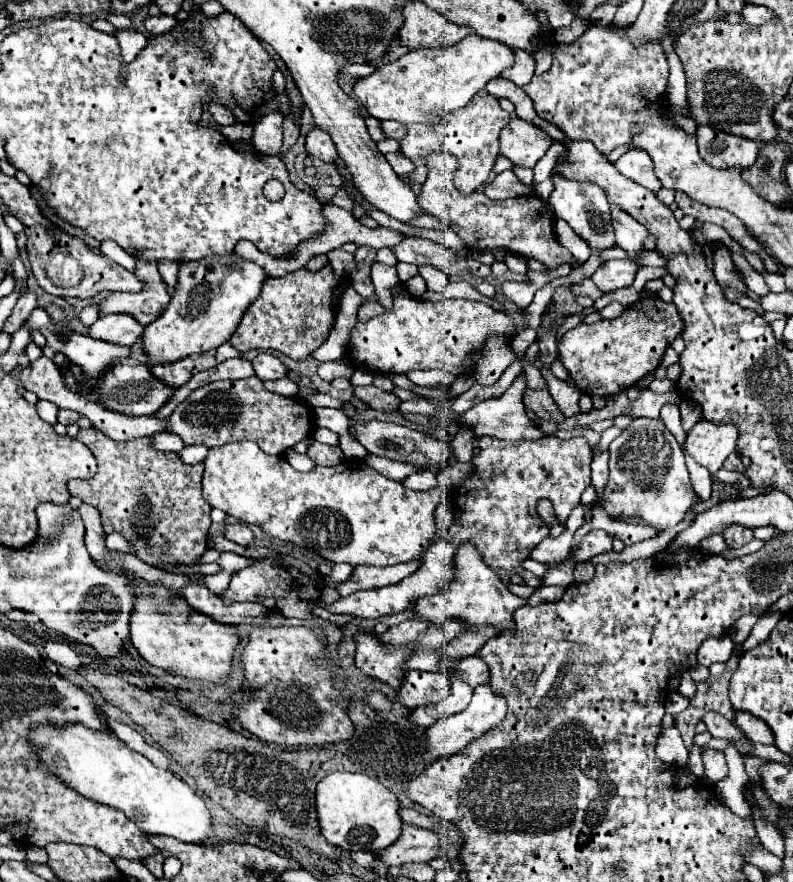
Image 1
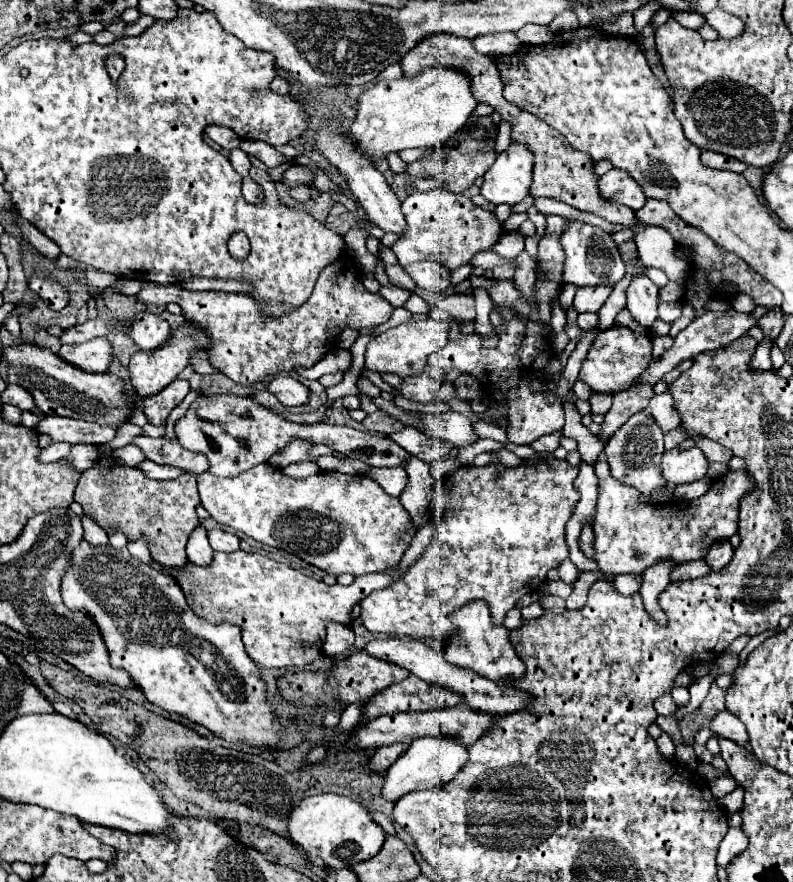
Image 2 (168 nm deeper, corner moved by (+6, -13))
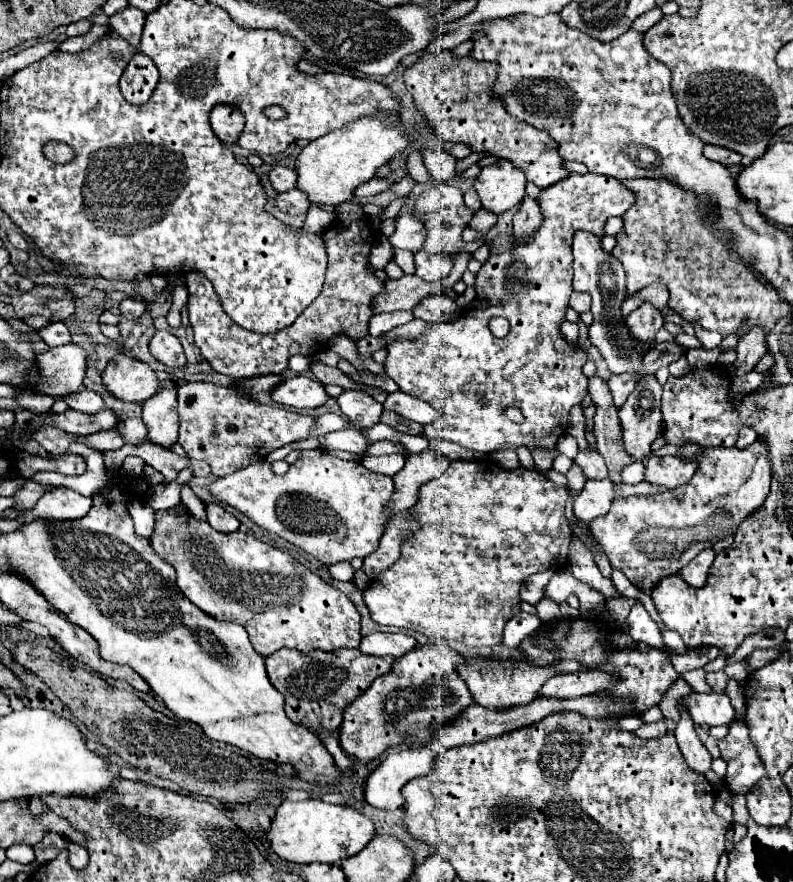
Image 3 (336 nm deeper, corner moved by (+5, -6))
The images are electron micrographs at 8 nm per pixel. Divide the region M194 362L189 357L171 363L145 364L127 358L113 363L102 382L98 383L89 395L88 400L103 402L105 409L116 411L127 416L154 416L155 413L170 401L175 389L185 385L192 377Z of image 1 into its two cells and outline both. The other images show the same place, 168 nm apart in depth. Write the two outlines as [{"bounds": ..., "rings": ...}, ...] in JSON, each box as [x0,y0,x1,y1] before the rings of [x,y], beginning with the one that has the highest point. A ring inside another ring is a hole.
[{"bounds":[149,356,194,388],"rings":[[[190,356],[171,363],[156,363],[149,366],[150,371],[157,379],[175,388],[188,382],[192,377],[193,368],[194,362]]]},{"bounds":[87,358,176,416],"rings":[[[132,358],[113,363],[112,369],[102,378],[102,382],[87,395],[88,400],[103,402],[105,409],[127,416],[154,416],[160,407],[170,401],[176,388],[157,379],[149,366]]]}]

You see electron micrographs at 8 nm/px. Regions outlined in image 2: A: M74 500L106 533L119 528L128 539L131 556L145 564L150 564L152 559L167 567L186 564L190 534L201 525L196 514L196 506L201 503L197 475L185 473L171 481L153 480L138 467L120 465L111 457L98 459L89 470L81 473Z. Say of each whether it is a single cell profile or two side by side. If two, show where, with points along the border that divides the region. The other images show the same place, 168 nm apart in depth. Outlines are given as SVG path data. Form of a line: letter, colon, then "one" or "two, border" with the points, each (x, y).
A: two, border (128, 541), (143, 537), (147, 542), (149, 554), (153, 558)

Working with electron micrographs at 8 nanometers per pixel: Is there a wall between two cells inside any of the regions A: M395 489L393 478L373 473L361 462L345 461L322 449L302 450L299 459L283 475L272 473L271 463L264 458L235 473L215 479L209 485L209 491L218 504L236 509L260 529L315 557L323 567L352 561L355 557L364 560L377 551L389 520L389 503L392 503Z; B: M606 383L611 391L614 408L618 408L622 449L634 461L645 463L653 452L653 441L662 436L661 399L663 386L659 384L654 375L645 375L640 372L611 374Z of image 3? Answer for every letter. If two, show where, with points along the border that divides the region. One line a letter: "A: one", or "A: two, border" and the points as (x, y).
A: one
B: two, border (643, 374), (630, 392), (618, 408)

